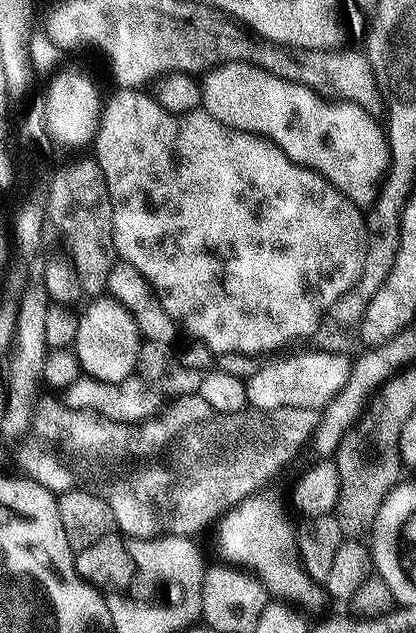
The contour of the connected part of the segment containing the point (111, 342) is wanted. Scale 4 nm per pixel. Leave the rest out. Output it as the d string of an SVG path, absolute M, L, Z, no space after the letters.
M106 294L92 299L88 304L91 305L79 312L77 338L73 345L80 369L101 382L121 382L135 372L141 343L137 322L133 322L129 310L125 310L121 302L111 299Z

